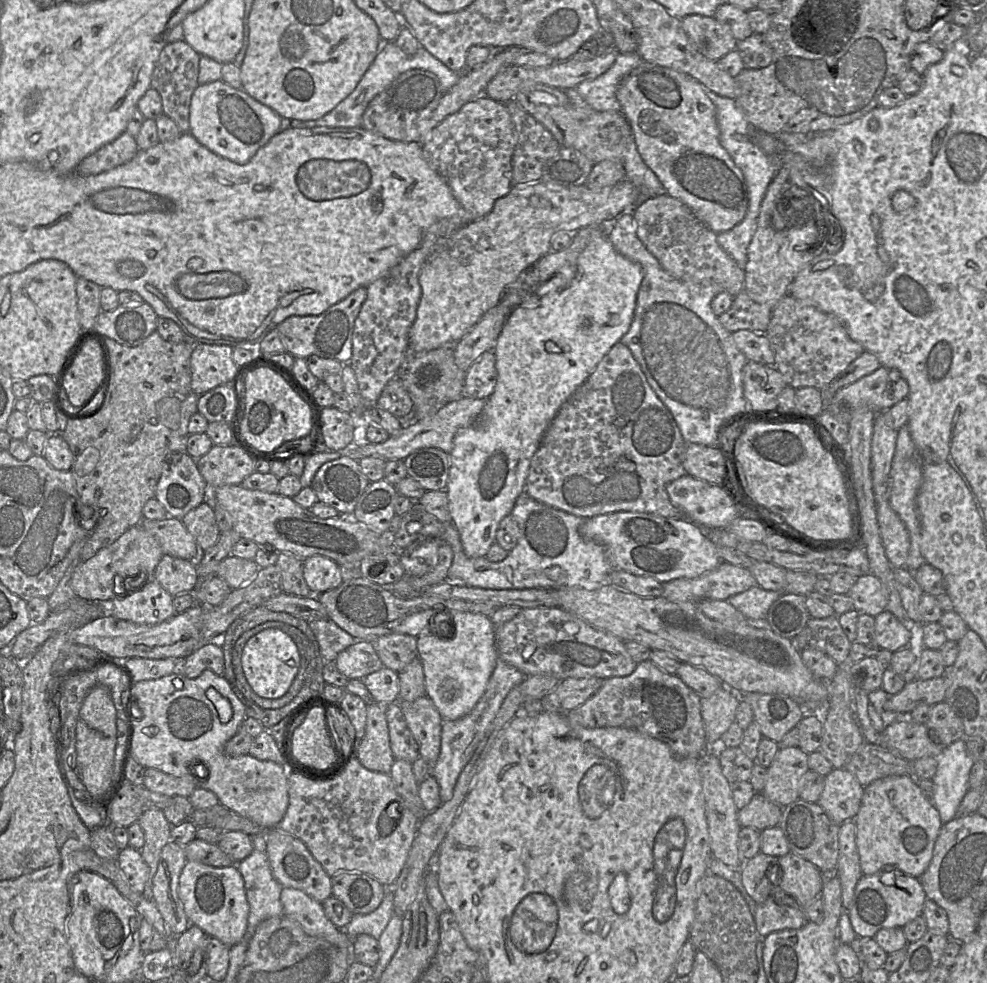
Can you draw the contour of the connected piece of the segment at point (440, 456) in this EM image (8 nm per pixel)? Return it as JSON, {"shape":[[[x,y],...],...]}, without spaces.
{"shape":[[[421,448],[404,460],[407,477],[417,481],[426,491],[445,490],[449,475],[449,454],[437,448]]]}

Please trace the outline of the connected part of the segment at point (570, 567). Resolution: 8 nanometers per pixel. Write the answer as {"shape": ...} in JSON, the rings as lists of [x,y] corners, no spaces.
{"shape":[[[525,491],[518,496],[510,515],[517,522],[519,536],[515,547],[501,562],[490,562],[486,556],[466,556],[457,529],[452,522],[444,523],[441,539],[451,546],[454,553],[448,574],[457,578],[457,585],[495,590],[561,587],[592,590],[607,583],[613,568],[606,557],[604,547],[584,539],[578,531],[587,518],[538,502]]]}

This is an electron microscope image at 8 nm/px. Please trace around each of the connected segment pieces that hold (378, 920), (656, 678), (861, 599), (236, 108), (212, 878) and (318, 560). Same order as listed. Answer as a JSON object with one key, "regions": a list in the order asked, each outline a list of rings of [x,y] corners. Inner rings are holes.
{"regions":[[[[392,886],[385,887],[386,893],[384,898],[373,912],[352,915],[350,922],[345,927],[345,932],[350,938],[354,939],[360,934],[368,934],[377,940],[380,938],[380,935],[394,914],[394,893]]],[[[648,659],[627,676],[604,679],[594,695],[565,715],[573,727],[628,728],[666,743],[679,758],[699,758],[712,750],[706,741],[700,701],[676,674],[666,673]]],[[[872,573],[860,576],[847,595],[852,599],[854,610],[859,614],[876,617],[886,611],[887,590]]],[[[218,80],[197,86],[191,98],[189,122],[189,133],[198,142],[219,156],[244,164],[282,130],[285,120],[243,89],[235,89]]],[[[187,861],[179,877],[179,897],[190,923],[211,938],[232,947],[242,940],[247,930],[249,903],[244,879],[237,865],[213,867],[197,861]]],[[[321,555],[303,561],[303,576],[314,595],[334,589],[343,582],[340,565]]]]}

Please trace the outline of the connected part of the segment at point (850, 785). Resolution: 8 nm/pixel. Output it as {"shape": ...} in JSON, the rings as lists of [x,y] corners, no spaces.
{"shape":[[[844,767],[833,768],[824,778],[824,788],[817,804],[833,822],[841,825],[845,821],[854,821],[863,790],[855,776]]]}

